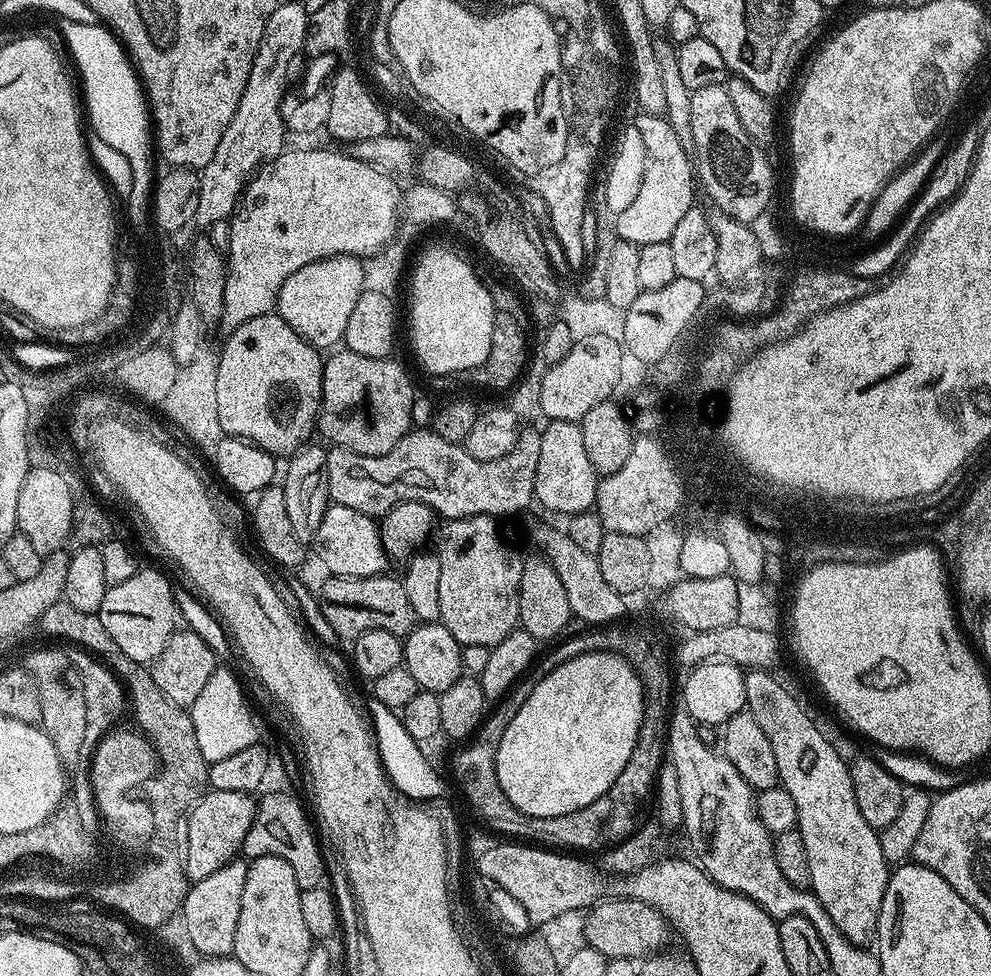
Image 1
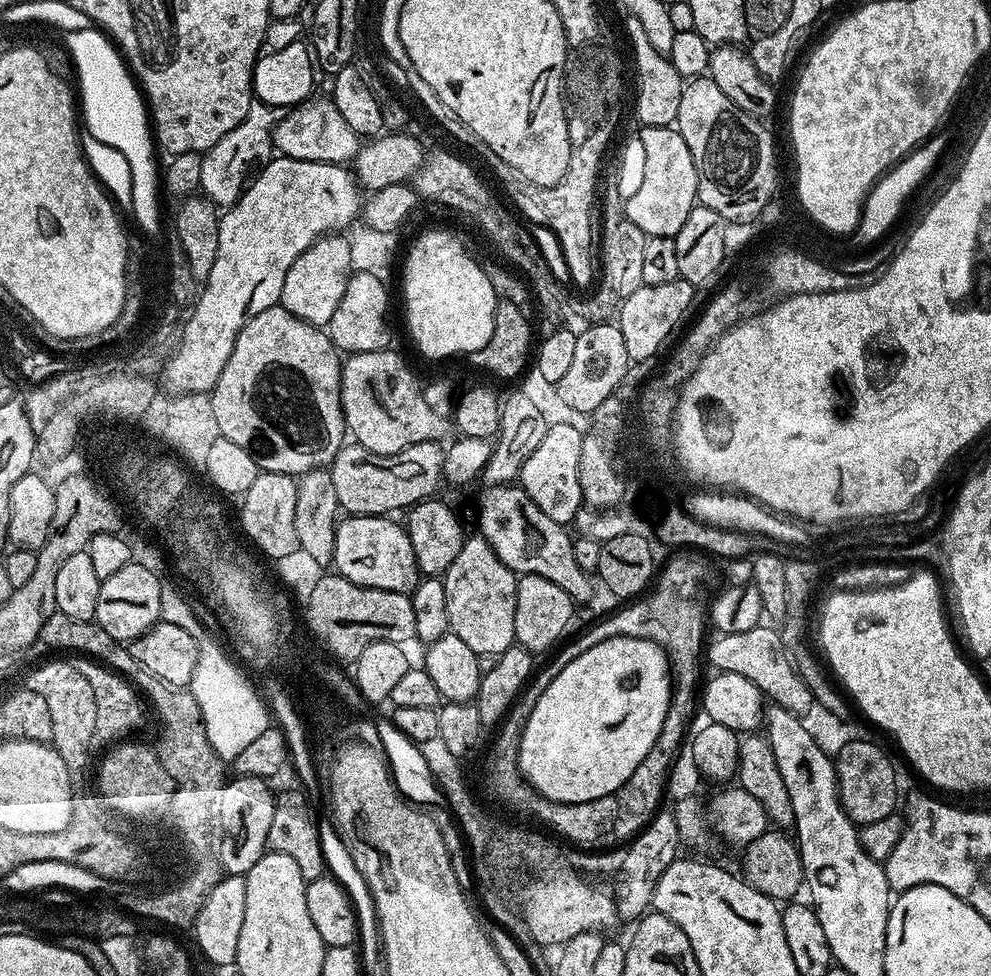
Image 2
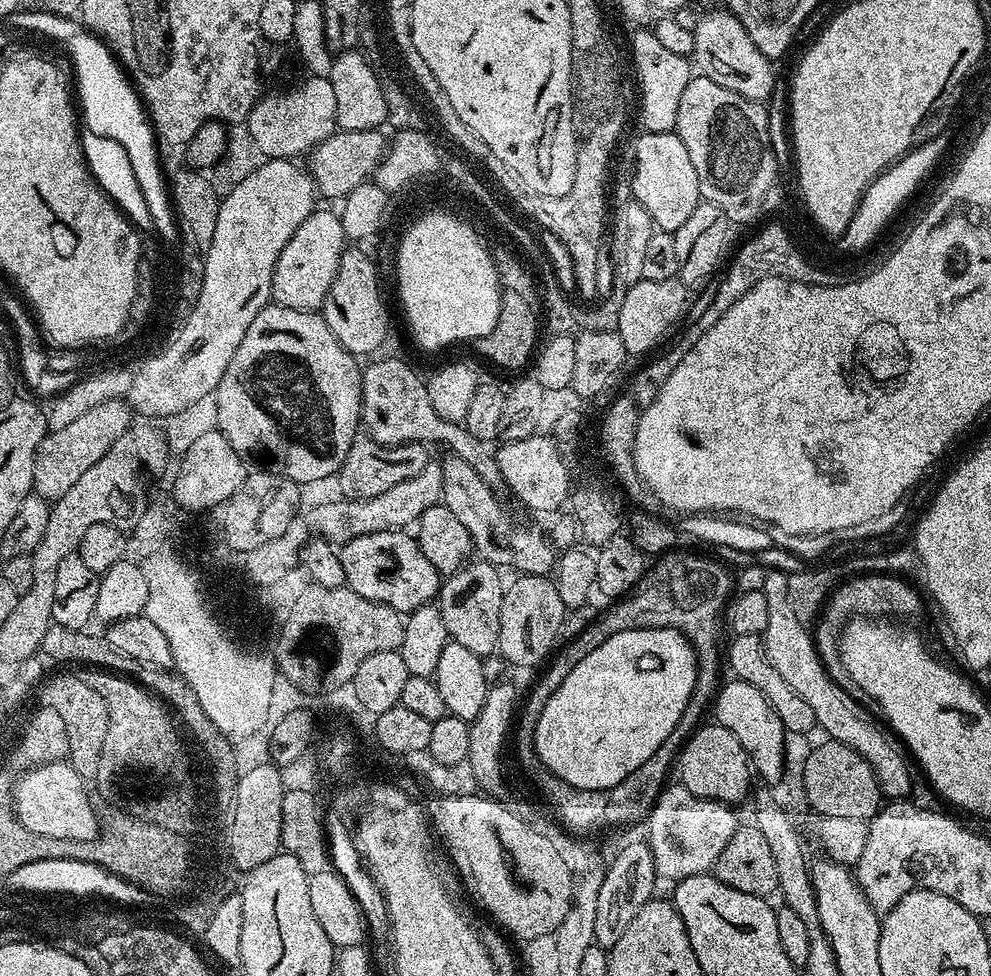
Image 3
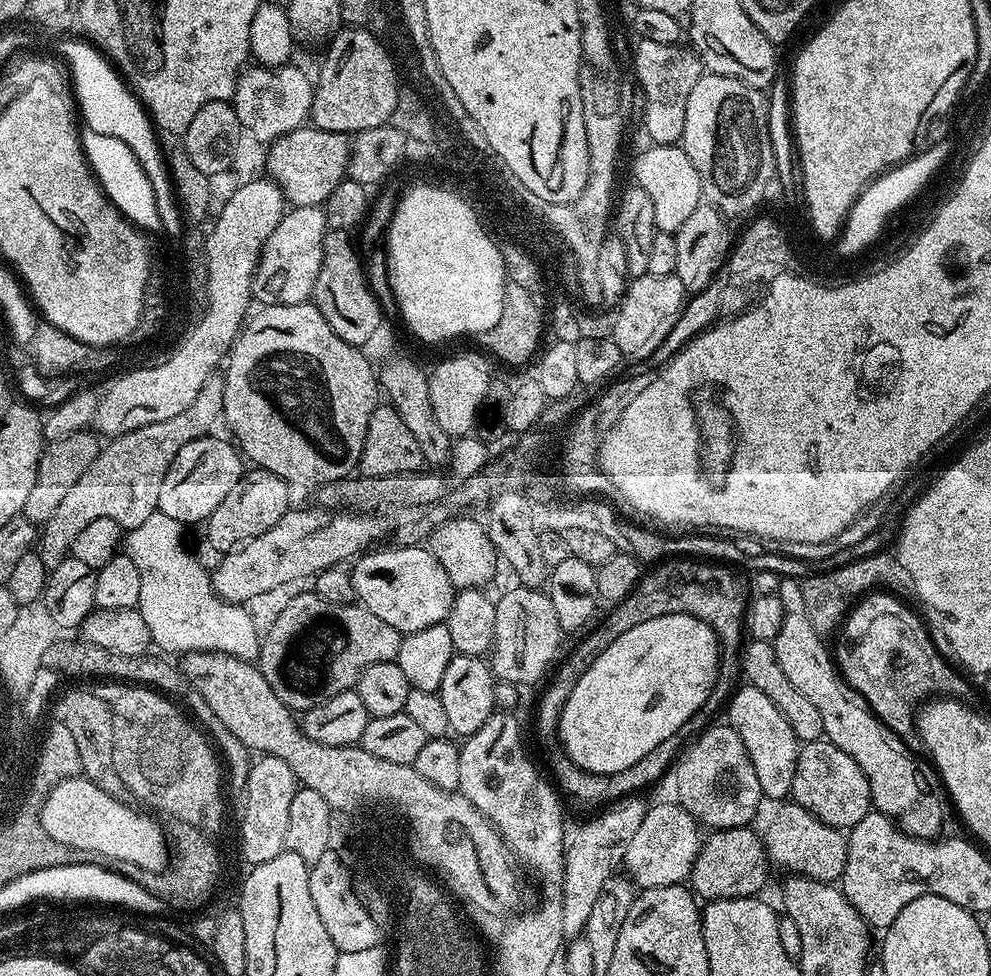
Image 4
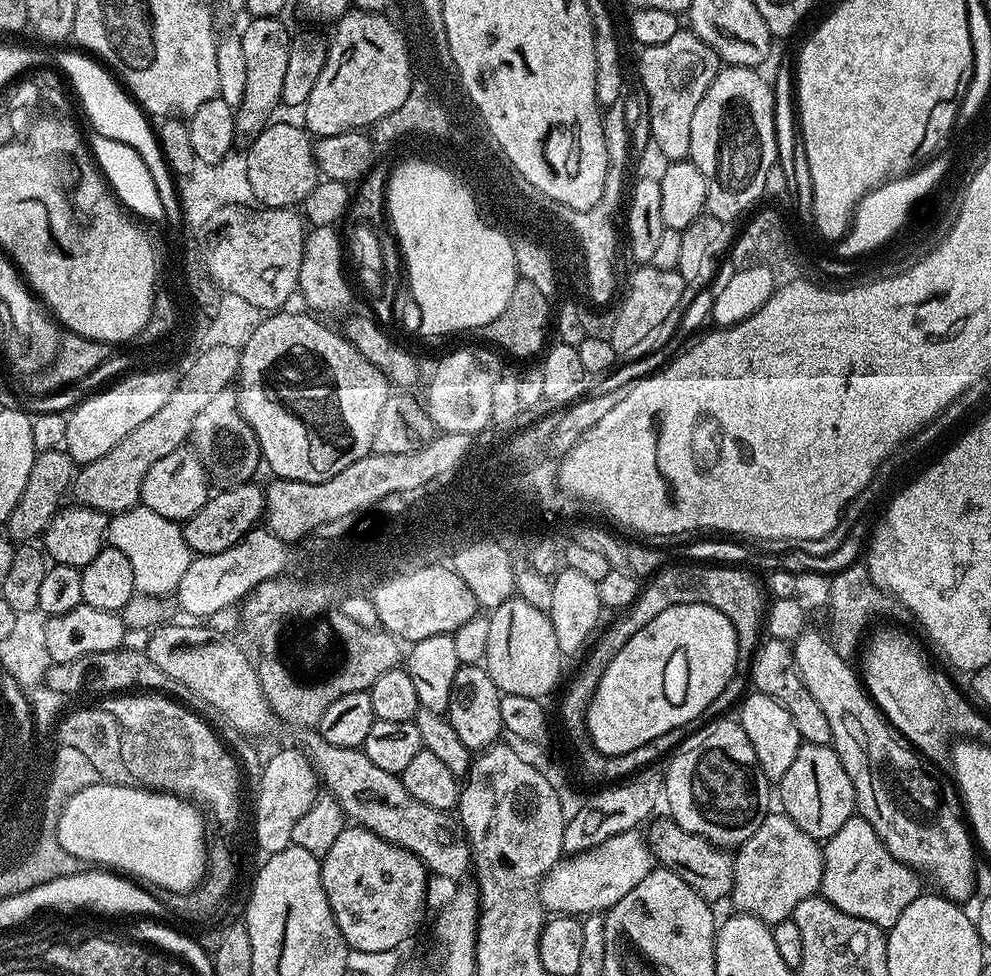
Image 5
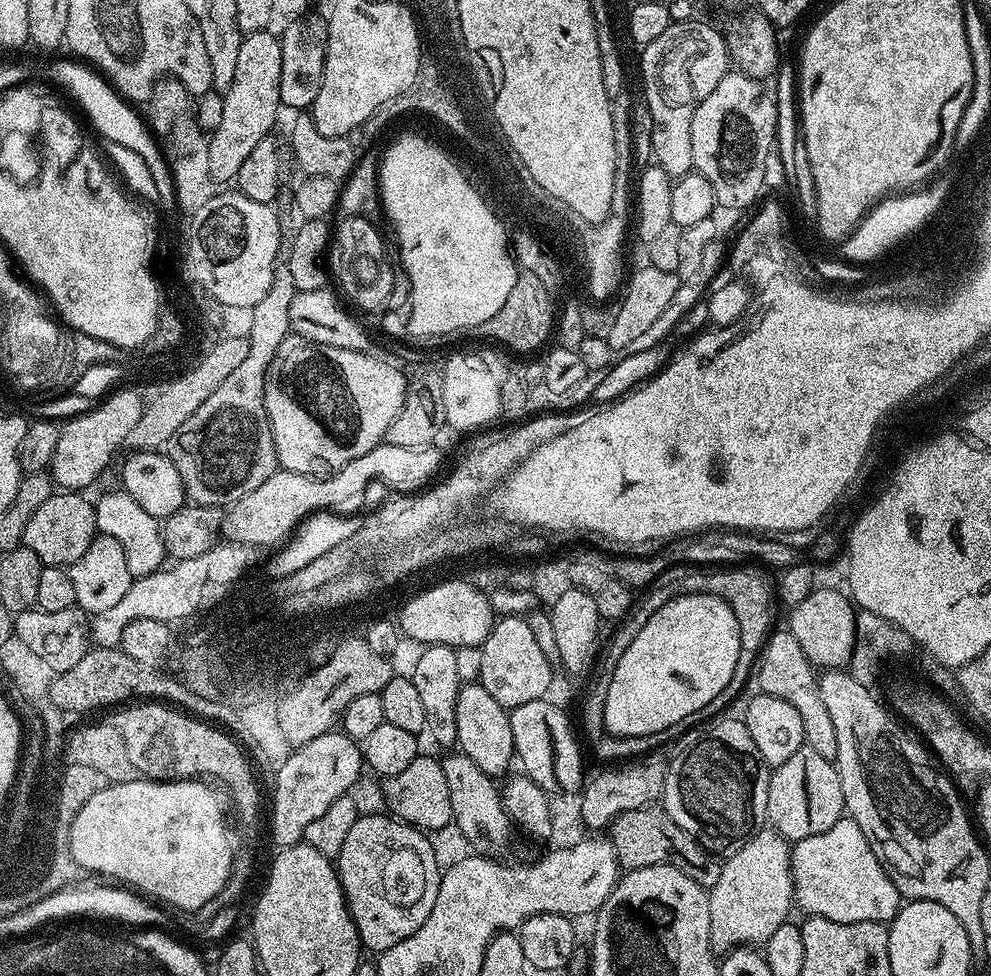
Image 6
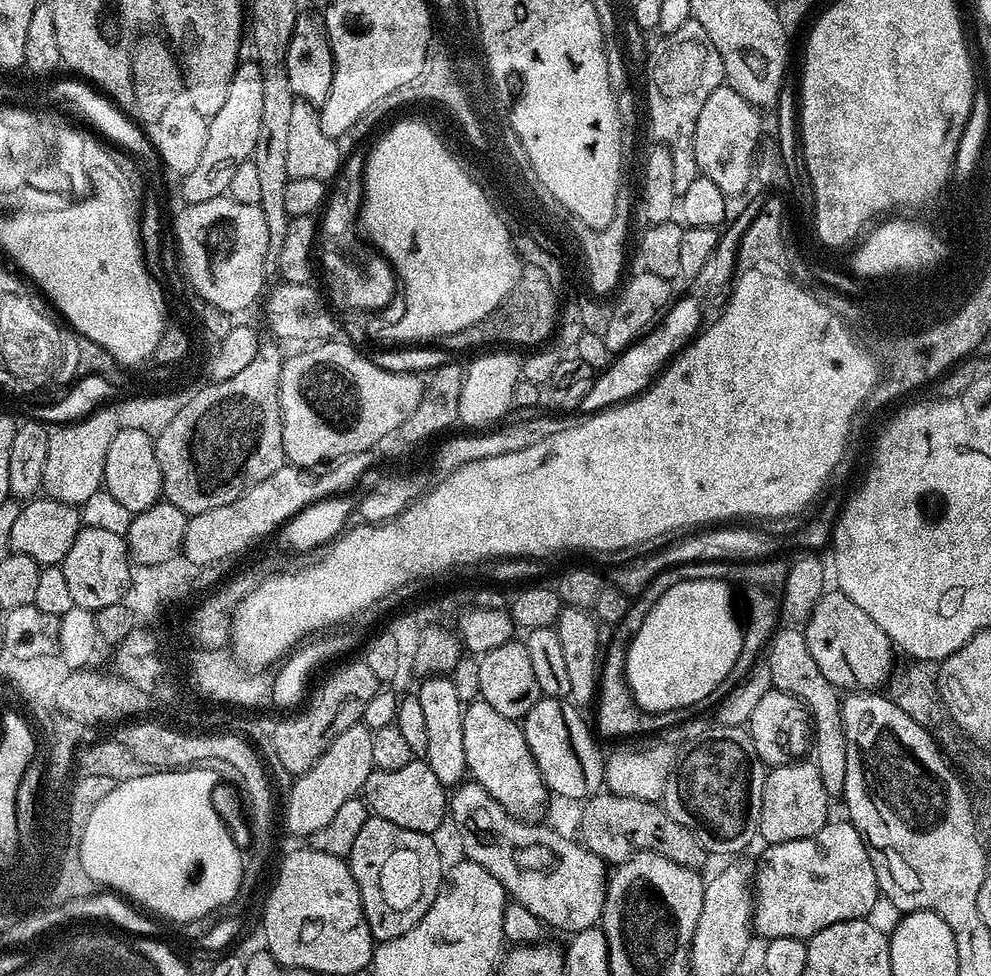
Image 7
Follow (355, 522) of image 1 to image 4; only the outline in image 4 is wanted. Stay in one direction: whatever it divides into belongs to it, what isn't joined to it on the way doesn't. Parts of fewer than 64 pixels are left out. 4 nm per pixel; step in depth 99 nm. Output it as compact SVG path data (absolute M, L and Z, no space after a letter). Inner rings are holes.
M424 546L391 547L369 550L351 565L356 600L366 610L370 610L370 614L378 614L382 622L394 626L394 630L401 634L426 630L426 626L445 623L457 589L452 587L446 570L442 570L442 565L438 563L438 558L434 558L434 554Z

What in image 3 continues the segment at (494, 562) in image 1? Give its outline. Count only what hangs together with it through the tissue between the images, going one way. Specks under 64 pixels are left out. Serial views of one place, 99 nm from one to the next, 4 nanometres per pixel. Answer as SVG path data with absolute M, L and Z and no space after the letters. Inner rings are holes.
M476 558L447 577L441 583L438 593L438 607L442 622L446 622L449 641L458 646L466 646L466 650L471 650L481 658L493 655L500 646L502 602L506 584L500 581L499 574L497 565Z

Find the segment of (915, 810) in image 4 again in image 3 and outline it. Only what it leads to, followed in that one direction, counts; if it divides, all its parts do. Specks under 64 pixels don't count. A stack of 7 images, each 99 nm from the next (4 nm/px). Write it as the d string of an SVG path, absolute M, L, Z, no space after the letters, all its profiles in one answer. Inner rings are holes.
M769 570L764 583L763 593L766 598L768 618L766 630L762 635L766 658L770 658L770 666L774 666L774 670L782 674L782 679L792 689L798 690L798 694L802 694L804 701L814 709L814 718L819 731L824 731L823 735L827 739L850 746L850 750L862 754L862 758L870 762L876 781L880 783L881 793L885 797L907 797L911 793L908 791L912 788L912 776L908 773L908 764L904 761L905 753L901 745L883 727L880 729L872 721L871 714L843 688L845 685L841 681L830 678L824 663L820 660L809 625L798 622L798 617L794 614L794 602L791 601L788 578L789 573Z

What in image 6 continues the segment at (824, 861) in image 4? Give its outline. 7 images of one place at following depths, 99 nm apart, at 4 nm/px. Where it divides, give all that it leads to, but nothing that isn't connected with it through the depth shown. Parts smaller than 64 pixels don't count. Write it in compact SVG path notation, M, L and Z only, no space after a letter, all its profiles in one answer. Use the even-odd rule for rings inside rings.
M761 830L756 836L751 836L739 850L731 853L721 863L720 873L718 874L718 882L714 882L714 886L708 892L708 901L710 902L710 942L712 943L713 953L727 954L734 948L741 946L762 946L770 938L770 934L774 934L774 930L778 930L778 926L782 926L789 919L788 911L794 908L794 885L792 883L792 849L789 841L778 833L771 830Z

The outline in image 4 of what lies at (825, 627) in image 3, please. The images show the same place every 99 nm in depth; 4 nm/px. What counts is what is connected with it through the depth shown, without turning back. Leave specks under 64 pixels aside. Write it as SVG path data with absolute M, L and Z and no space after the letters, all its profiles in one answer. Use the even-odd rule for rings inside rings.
M883 590L860 597L835 633L834 659L844 681L866 698L876 717L901 740L912 742L918 736L914 708L912 712L915 700L947 698L967 701L972 688L951 663L948 665L944 661L919 614L904 604L907 603L901 597Z

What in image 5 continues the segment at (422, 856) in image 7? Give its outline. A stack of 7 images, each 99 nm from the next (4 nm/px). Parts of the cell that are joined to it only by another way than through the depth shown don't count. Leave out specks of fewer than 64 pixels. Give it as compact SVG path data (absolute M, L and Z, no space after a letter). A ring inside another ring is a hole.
M346 826L334 846L326 850L320 860L322 874L322 890L326 890L326 902L330 902L330 910L334 914L334 922L354 951L397 951L403 940L412 936L412 931L420 924L424 916L424 899L428 896L428 880L430 873L414 854L404 848L394 846L378 834L359 826Z

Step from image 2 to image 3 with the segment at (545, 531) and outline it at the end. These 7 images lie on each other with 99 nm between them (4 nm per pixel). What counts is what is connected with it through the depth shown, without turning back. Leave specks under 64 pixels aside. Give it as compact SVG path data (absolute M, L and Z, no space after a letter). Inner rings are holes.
M451 454L445 455L444 494L442 503L450 510L450 514L458 517L458 522L466 526L466 534L470 534L472 547L479 559L487 560L501 569L512 567L520 574L529 576L548 576L555 569L558 559L557 549L553 541L544 537L544 532L536 524L515 516L498 497L494 488L478 476L470 462L462 462L462 458Z

